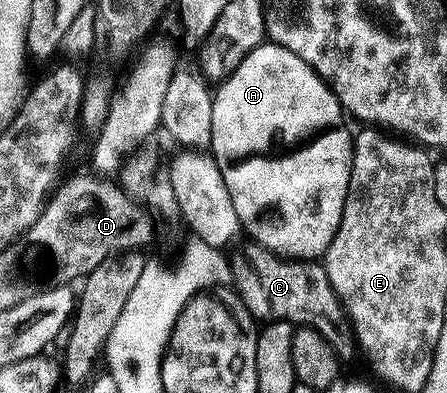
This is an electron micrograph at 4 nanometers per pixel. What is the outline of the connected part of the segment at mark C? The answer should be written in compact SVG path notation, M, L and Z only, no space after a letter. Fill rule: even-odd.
M253 246L250 252L238 254L233 276L237 279L235 288L242 302L258 321L287 320L294 326L314 328L331 342L342 361L348 362L352 358L355 333L345 307L325 273L324 263L282 258L265 248Z

